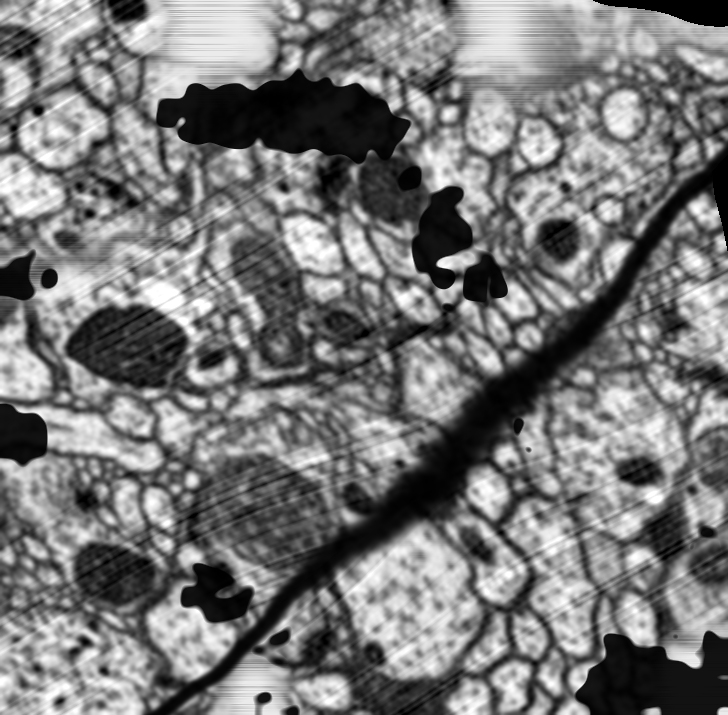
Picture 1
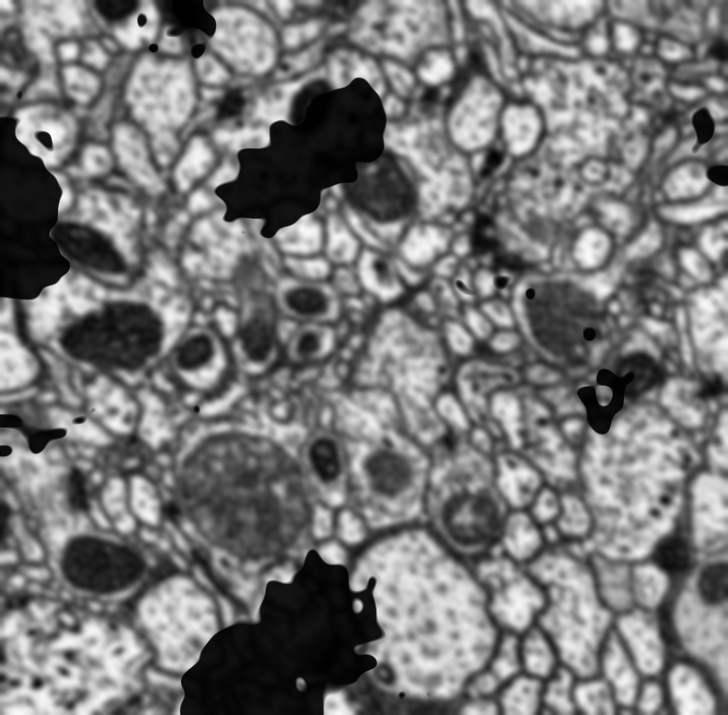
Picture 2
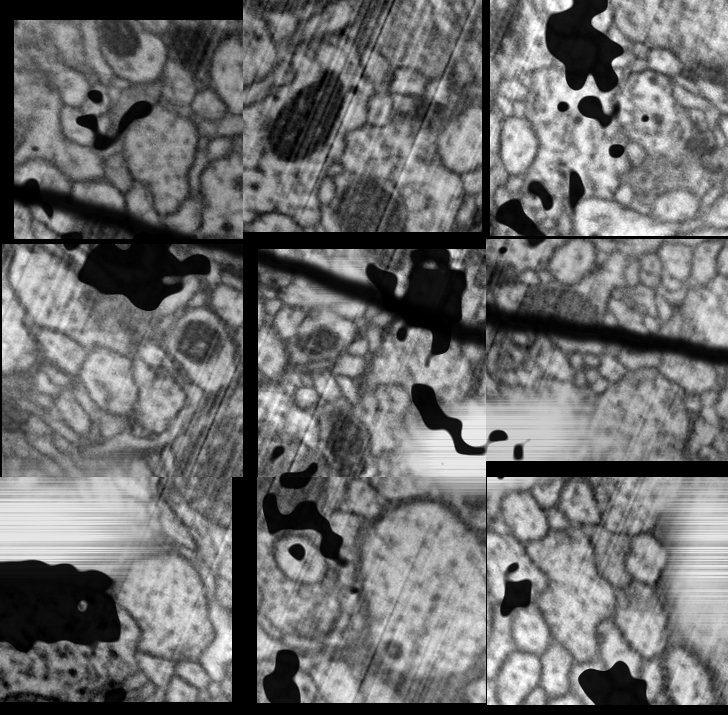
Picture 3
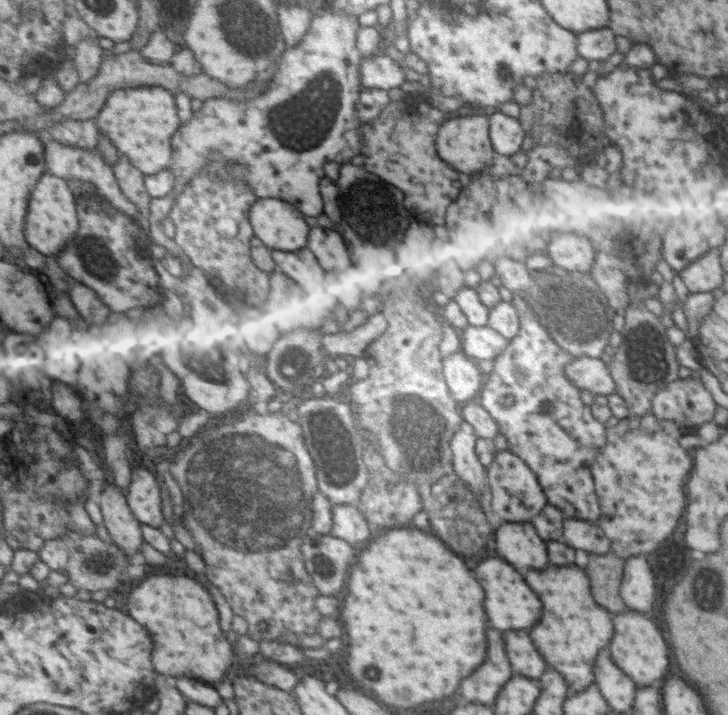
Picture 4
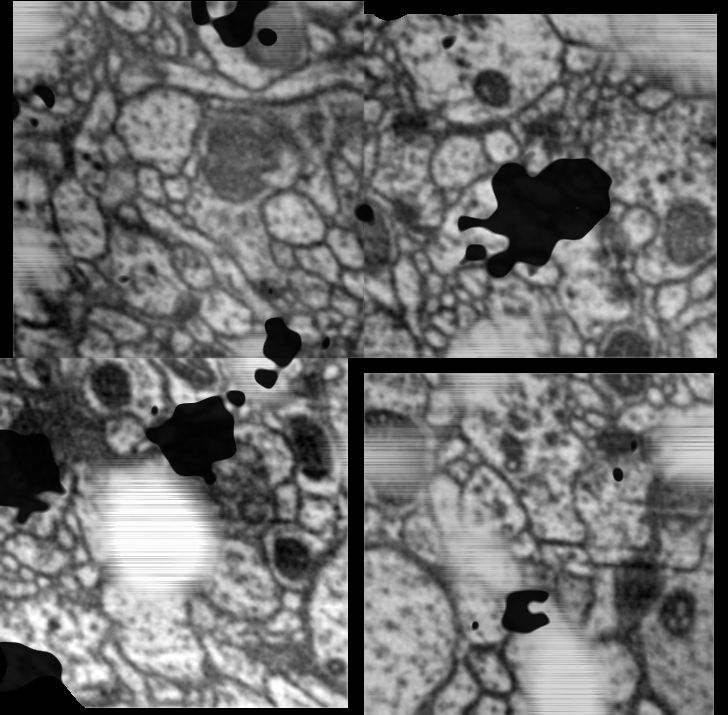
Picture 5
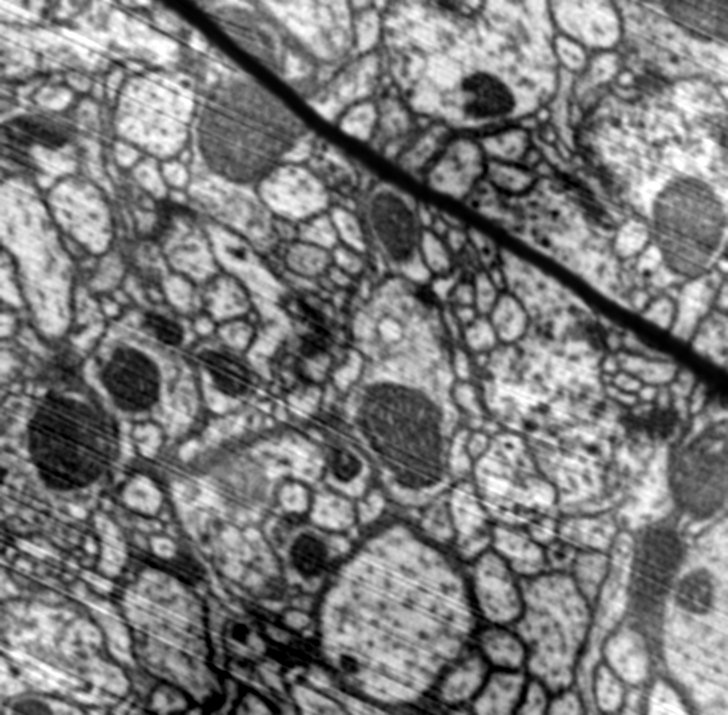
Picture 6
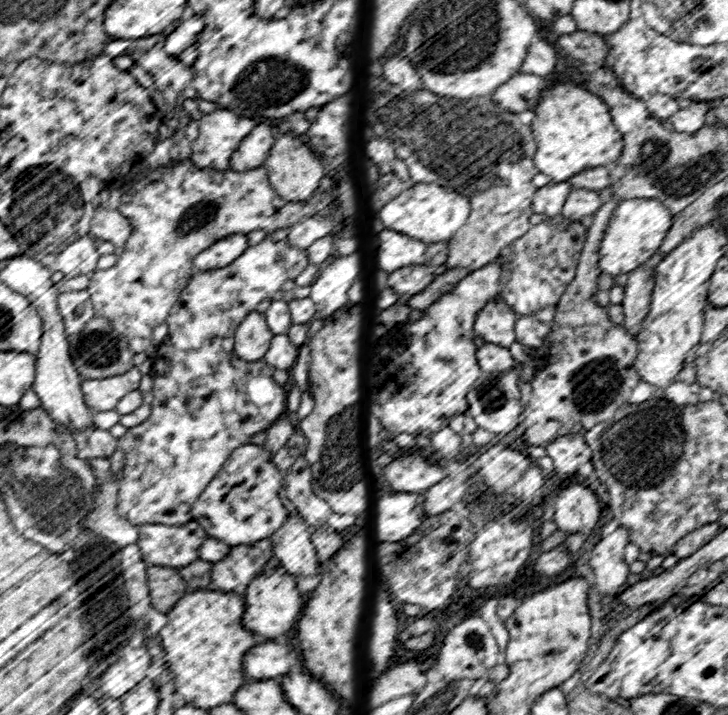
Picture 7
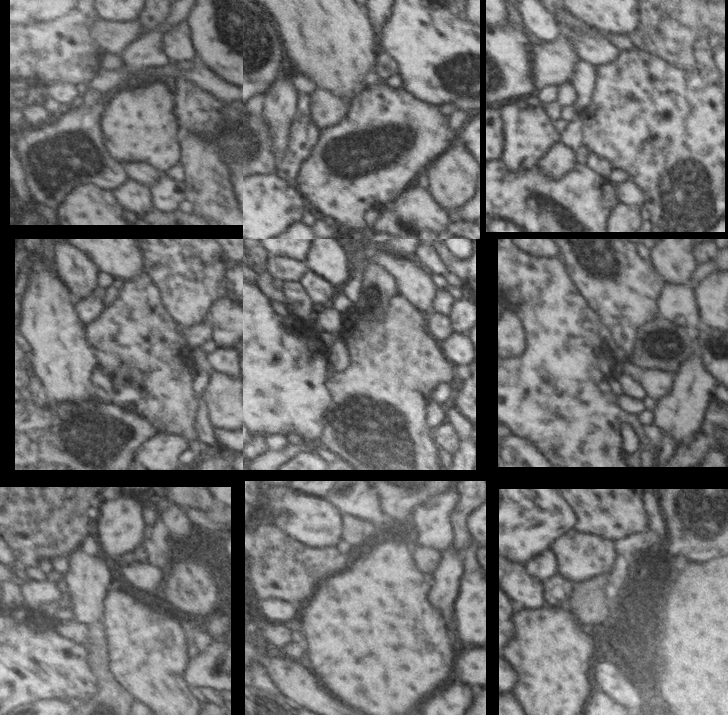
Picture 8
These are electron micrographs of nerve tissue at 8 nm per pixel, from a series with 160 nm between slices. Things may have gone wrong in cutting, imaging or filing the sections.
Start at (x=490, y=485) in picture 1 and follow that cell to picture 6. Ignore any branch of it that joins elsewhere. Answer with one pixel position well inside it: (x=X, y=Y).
(x=527, y=559)

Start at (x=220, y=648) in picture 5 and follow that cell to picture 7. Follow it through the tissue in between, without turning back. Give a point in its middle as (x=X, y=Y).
(x=427, y=714)

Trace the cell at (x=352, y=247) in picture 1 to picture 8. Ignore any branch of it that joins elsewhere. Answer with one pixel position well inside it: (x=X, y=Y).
(x=329, y=258)

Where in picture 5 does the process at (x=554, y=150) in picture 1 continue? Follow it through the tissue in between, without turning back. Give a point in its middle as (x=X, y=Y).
(x=502, y=147)

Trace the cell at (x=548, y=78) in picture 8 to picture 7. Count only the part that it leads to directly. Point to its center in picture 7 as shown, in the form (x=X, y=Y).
(x=172, y=78)

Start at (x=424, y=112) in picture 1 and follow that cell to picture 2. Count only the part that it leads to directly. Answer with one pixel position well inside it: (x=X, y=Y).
(x=403, y=80)

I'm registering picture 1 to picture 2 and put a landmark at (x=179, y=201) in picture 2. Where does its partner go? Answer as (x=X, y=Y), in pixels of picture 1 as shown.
(x=189, y=210)

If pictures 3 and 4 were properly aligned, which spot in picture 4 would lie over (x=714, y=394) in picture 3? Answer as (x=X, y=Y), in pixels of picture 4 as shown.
(x=717, y=431)

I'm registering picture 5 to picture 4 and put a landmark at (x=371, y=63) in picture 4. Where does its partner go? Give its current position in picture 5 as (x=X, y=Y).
(x=368, y=74)

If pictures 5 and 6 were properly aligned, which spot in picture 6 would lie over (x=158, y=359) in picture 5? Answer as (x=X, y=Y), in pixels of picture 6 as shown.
(x=185, y=353)

